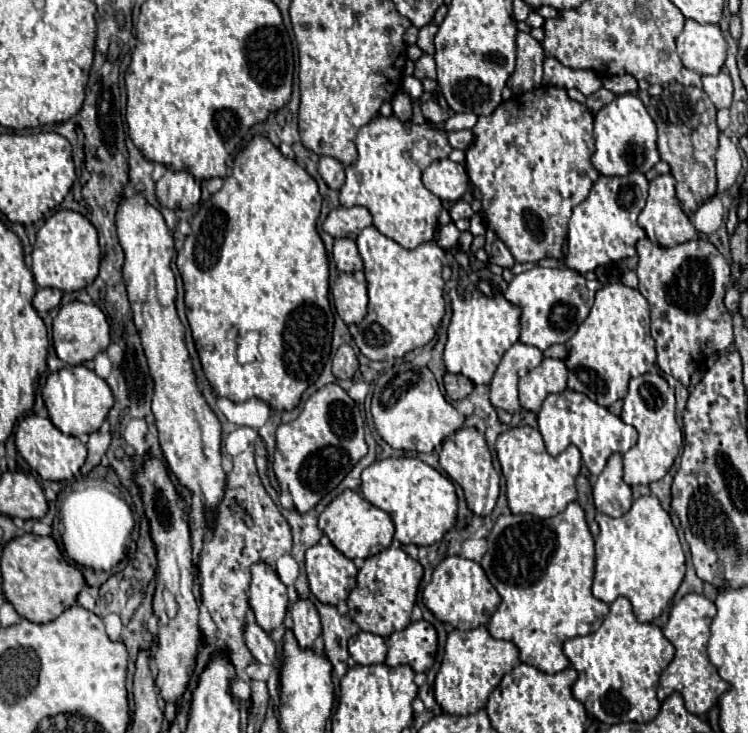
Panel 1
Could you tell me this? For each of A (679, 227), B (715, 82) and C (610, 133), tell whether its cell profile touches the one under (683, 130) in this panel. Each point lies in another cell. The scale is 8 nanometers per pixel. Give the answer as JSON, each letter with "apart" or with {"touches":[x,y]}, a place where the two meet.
{"A":{"touches":[678,198]},"B":{"touches":[709,98]},"C":{"touches":[656,130]}}

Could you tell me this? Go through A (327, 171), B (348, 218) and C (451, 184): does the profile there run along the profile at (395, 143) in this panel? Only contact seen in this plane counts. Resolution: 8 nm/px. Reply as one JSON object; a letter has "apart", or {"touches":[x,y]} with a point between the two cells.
{"A":{"touches":[345,178]},"B":{"touches":[360,205]},"C":{"touches":[424,184]}}

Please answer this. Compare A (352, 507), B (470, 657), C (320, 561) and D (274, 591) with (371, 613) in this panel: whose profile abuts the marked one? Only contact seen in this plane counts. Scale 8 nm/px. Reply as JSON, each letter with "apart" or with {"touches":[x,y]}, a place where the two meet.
{"A":{"touches":[378,552]},"B":"apart","C":{"touches":[354,584]},"D":"apart"}

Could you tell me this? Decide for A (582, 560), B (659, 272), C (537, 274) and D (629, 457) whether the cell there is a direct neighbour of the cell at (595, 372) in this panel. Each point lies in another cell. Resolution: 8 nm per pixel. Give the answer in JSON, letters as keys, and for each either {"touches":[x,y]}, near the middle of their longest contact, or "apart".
{"A":"apart","B":{"touches":[649,325]},"C":{"touches":[584,318]},"D":{"touches":[631,379]}}

